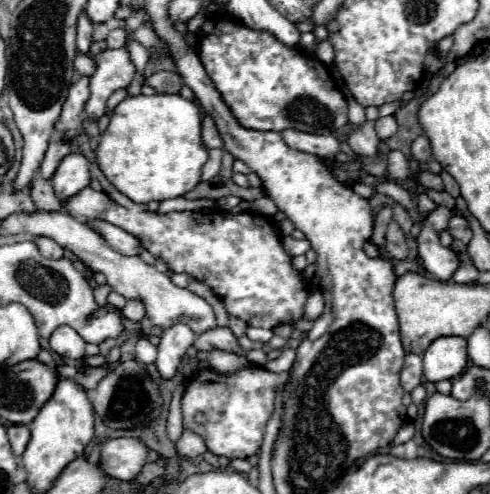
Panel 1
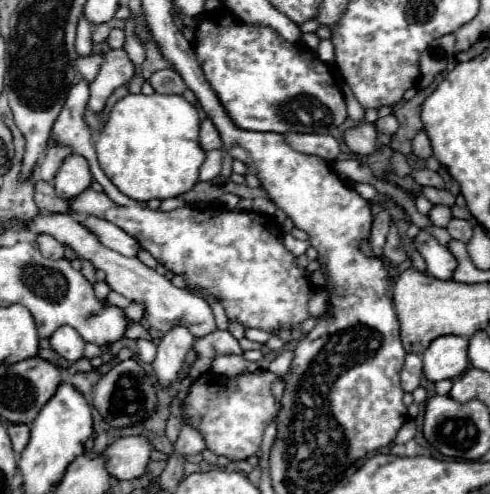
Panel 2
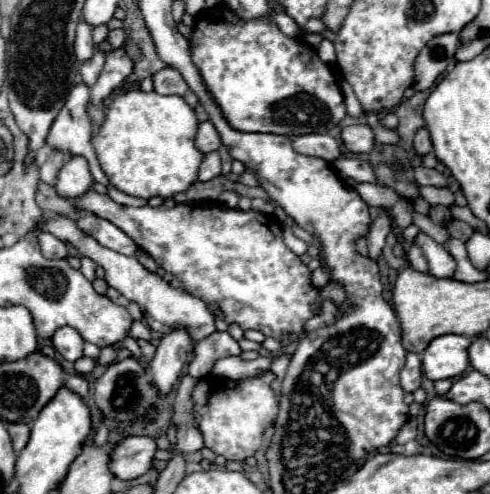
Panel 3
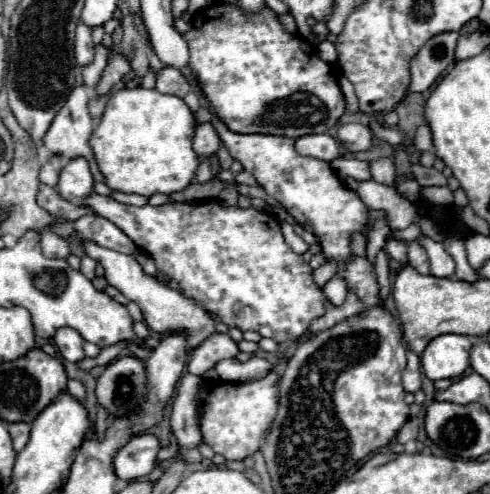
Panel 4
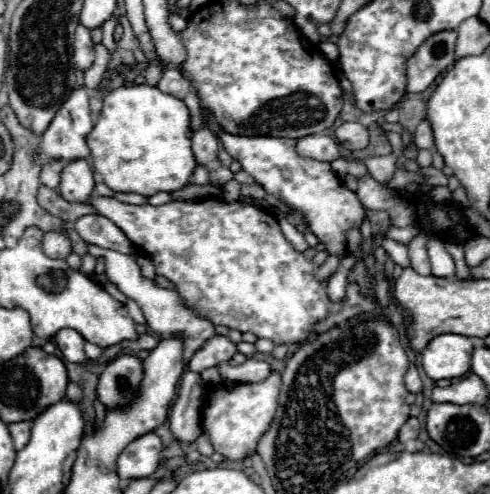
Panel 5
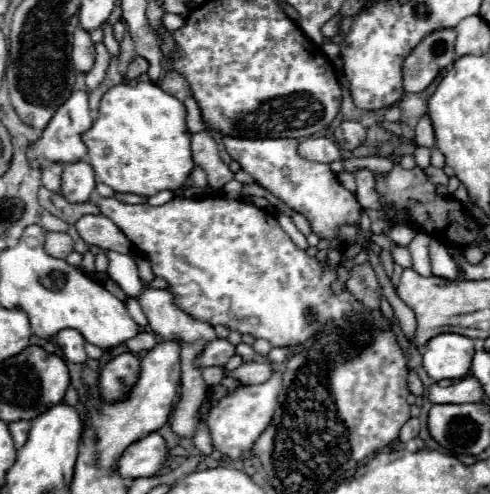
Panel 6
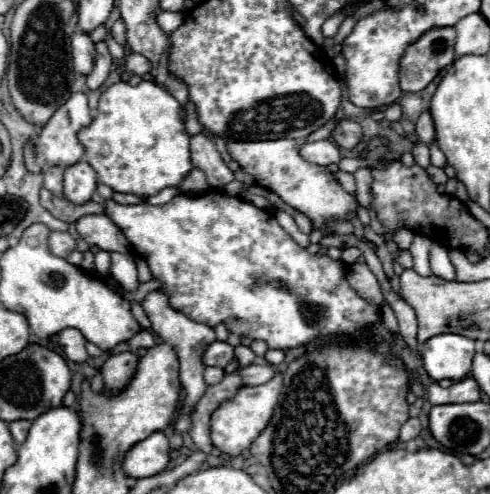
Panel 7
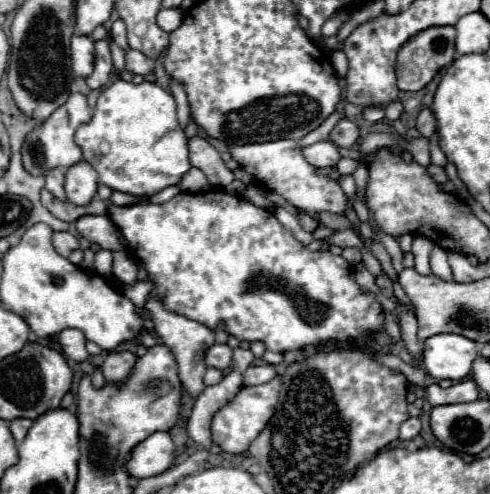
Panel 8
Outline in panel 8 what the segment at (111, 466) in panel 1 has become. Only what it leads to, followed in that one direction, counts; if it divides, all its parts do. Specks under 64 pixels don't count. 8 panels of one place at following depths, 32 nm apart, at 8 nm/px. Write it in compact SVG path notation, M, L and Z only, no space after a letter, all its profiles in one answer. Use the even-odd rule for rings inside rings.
M154 432L144 442L134 446L126 462L126 472L132 478L148 478L168 470L174 458L174 444L168 432Z

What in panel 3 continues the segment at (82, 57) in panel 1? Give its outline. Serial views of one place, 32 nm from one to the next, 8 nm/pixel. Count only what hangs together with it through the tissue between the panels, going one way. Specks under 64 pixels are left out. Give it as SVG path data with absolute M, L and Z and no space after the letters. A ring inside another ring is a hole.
M96 50L90 60L80 62L78 70L80 70L80 74L82 74L82 78L84 78L84 82L86 82L88 86L92 86L92 84L96 82L102 66L104 66L104 52L102 52L102 50Z

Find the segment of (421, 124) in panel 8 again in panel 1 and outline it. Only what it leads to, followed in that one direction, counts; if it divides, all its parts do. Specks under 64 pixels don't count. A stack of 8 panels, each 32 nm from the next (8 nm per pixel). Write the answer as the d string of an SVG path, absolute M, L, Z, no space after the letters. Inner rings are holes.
M420 136L420 138L416 138L416 140L412 142L412 158L414 158L416 162L428 162L428 160L432 158L430 144L428 144L428 140L426 140L424 136Z

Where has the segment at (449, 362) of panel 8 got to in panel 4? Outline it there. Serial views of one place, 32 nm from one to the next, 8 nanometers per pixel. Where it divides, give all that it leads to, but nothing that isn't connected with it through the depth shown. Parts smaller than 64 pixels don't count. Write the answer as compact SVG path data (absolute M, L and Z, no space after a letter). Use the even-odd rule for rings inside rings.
M460 334L436 336L428 348L422 352L422 368L430 380L458 378L468 366L468 352L472 348L472 338Z

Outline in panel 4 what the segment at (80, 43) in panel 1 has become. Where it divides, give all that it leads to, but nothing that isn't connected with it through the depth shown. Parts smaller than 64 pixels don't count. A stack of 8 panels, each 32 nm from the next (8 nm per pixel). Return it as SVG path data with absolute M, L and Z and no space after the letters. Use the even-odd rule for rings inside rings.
M84 22L78 24L76 28L76 42L74 42L74 56L76 56L76 62L80 66L84 64L90 64L92 62L92 56L94 56L94 42L92 42L92 28L86 26Z

